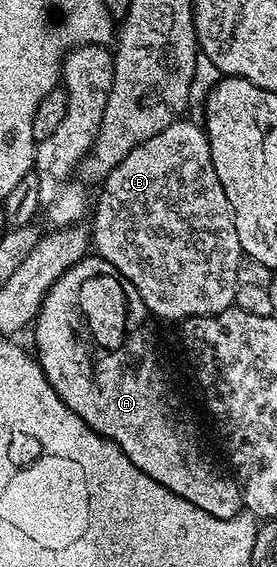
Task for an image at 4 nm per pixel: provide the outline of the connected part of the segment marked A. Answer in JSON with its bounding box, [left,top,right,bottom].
[32,256,242,520]

